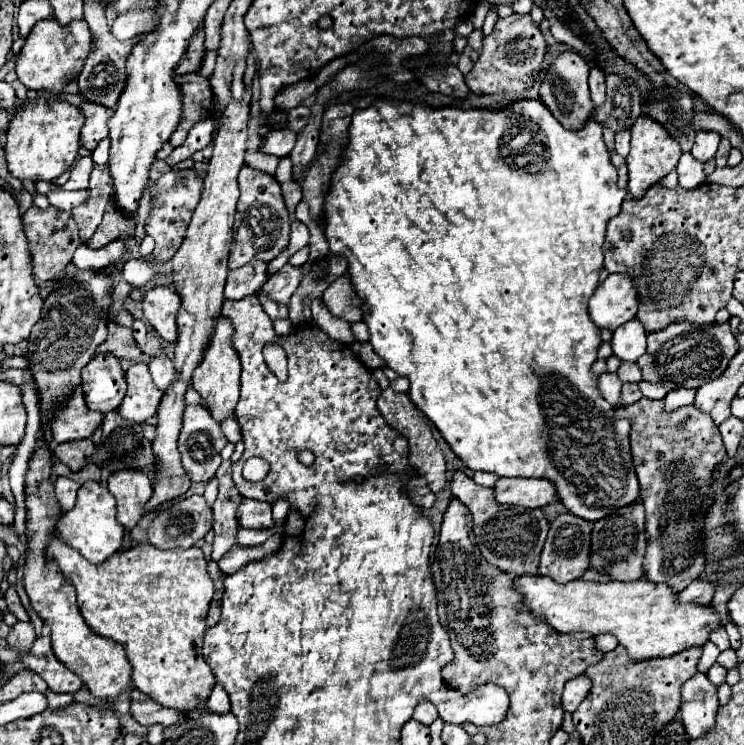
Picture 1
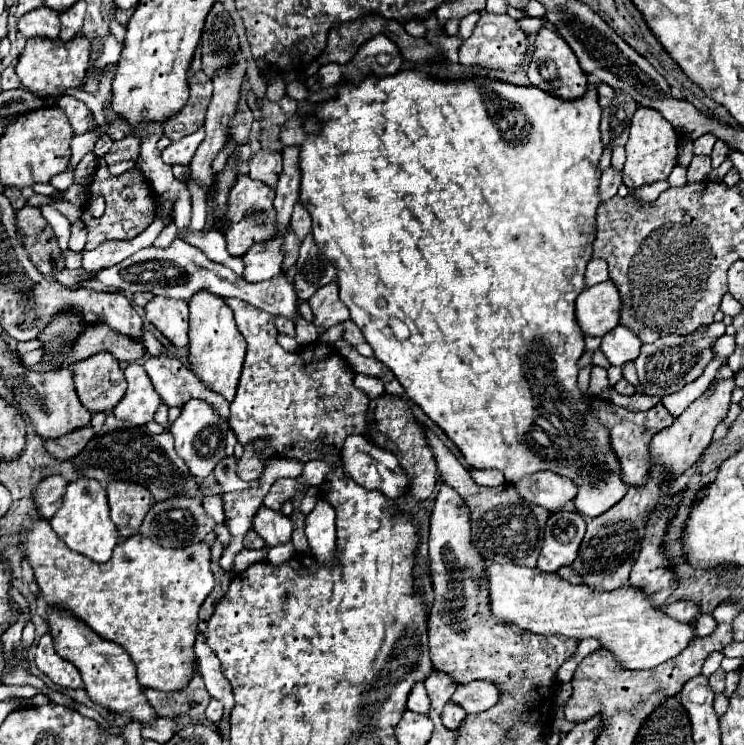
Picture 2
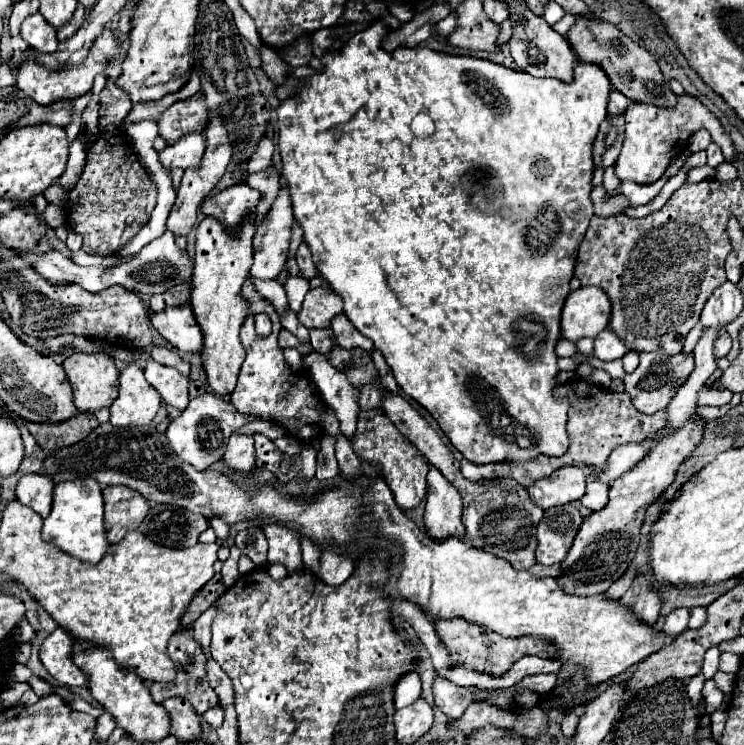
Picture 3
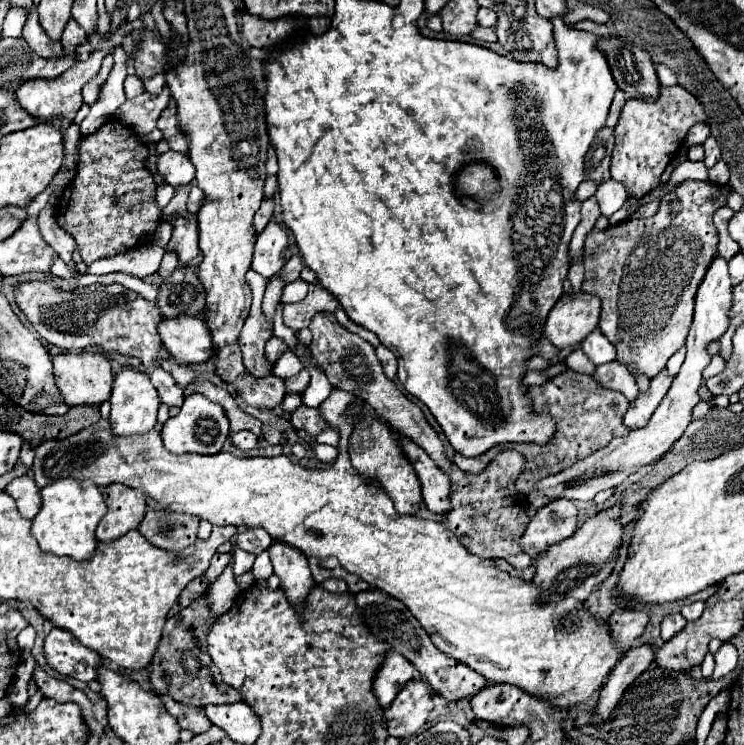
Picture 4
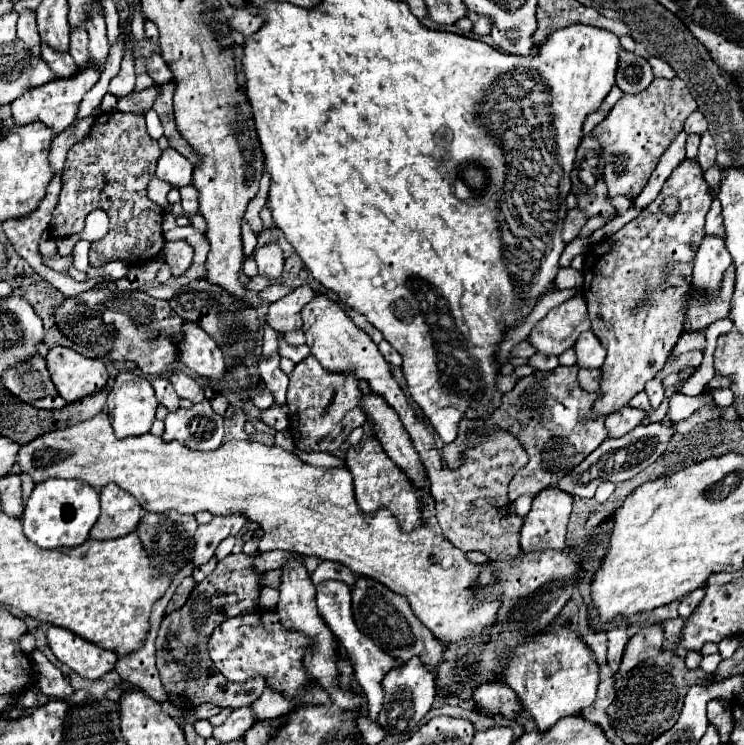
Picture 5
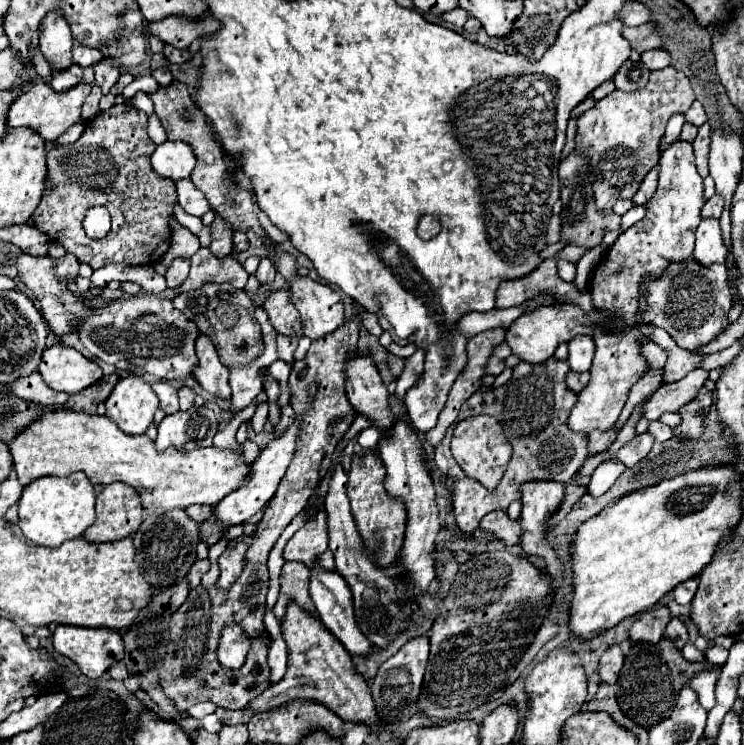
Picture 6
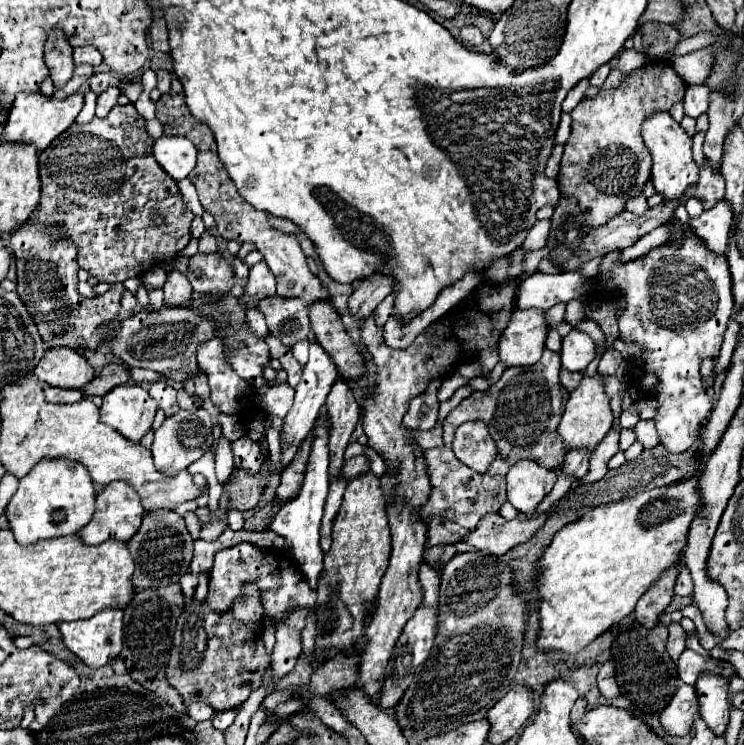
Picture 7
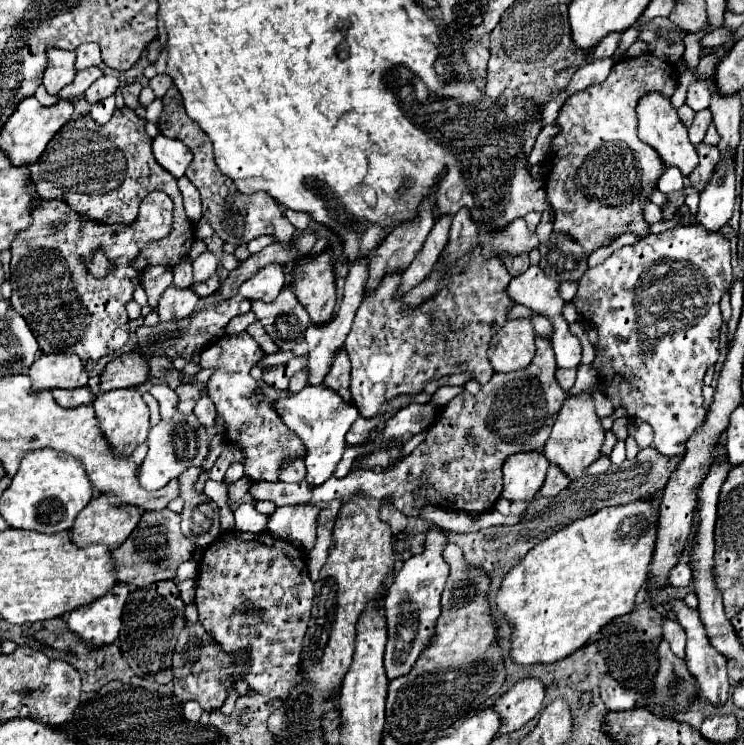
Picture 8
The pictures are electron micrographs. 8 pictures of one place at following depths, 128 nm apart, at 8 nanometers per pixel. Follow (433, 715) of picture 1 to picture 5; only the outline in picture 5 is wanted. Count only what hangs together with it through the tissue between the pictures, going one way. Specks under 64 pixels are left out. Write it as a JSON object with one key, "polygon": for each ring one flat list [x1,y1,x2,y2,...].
{"polygon":[[320,582,316,586,318,594,316,594,316,602,318,602,318,610,320,616,324,618,324,622,328,624,328,628,334,632,334,636,340,640,342,648,346,650,348,658,354,662,354,672,356,672,356,680,362,686,366,700,368,700,368,720,376,722,376,716,382,708,384,702,384,690,382,690,382,680,384,676,394,670,398,666,396,658,392,658,390,654,386,654,384,650,380,650,374,642,370,642,370,638,366,638,354,624,352,620,352,608,350,608,350,588,344,582]]}

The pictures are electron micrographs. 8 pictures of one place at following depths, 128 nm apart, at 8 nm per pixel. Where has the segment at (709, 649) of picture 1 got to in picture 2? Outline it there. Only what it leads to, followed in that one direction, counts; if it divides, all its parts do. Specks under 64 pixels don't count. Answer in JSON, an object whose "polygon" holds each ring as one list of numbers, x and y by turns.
{"polygon":[[712,652,712,654,706,658,704,666,702,666,702,674,704,674,704,676,710,676,710,674,720,666,722,658,724,658,724,654,722,654,722,652]]}

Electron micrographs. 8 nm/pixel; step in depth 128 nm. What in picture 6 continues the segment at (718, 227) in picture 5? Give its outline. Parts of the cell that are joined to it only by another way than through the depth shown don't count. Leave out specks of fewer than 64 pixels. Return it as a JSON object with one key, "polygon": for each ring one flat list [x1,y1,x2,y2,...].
{"polygon":[[712,196,702,208,702,218,720,218,722,210,724,210,722,196]]}

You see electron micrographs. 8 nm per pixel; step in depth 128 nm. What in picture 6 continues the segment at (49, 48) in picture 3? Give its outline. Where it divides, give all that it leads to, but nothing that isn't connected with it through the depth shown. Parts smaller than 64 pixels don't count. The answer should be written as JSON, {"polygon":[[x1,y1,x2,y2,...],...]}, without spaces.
{"polygon":[[72,64,68,66,66,70,60,70,56,66,50,68,50,74,52,74,52,88,58,90,58,92,64,92,64,90,70,90,72,86,80,84,82,82,82,68,78,64]]}

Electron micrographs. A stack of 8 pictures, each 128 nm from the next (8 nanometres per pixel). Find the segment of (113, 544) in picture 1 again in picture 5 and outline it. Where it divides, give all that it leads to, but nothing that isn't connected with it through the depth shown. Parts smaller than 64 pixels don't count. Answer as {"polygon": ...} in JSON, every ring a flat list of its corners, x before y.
{"polygon":[[46,480,34,486,32,496,26,502,22,516,24,534,28,540,44,550,76,548,88,540,90,528,96,524,100,514,100,494,86,482,78,480]]}

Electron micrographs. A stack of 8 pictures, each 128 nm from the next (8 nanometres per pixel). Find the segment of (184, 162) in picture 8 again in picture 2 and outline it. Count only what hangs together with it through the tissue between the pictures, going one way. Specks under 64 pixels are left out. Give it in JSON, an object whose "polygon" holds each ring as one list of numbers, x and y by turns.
{"polygon":[[204,128,196,130,194,134,182,138,180,142,172,142,164,152,162,152,162,160,166,164,184,164,188,166,194,152,198,150,198,146,202,144,202,138,204,138]]}

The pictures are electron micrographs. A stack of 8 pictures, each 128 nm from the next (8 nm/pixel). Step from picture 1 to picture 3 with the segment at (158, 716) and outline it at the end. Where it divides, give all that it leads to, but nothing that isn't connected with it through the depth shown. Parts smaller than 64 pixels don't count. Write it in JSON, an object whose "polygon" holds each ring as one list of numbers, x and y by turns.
{"polygon":[[182,628,178,634,174,634,174,638,170,640,170,646,168,646,168,654,170,658,174,660,174,664,178,666,178,678,176,682,170,682,170,684,152,684,150,686,150,694,154,698,154,702,164,702,166,698,172,698,172,696,180,696,184,700,190,700,192,708,198,712,198,714,204,714,208,708,216,706,218,704,218,696,216,692,210,688,208,680,206,680,206,656,202,654,200,646,194,642,192,634,188,628]]}

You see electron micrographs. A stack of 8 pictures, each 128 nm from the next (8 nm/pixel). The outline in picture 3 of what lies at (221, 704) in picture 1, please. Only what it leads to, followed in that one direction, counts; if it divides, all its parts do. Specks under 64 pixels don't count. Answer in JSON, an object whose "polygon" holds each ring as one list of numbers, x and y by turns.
{"polygon":[[214,706,214,708,206,710,202,718,204,718,212,728,218,728,218,726,222,724,222,720,224,720,224,710,222,710,220,706]]}

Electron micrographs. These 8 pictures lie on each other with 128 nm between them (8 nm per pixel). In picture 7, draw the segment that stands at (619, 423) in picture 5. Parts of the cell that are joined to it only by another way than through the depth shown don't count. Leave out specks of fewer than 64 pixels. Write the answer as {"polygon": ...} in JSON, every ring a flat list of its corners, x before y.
{"polygon":[[574,448,570,450,570,454,566,454,566,462,562,466,564,474,574,474,576,478,582,478,588,472,588,462,590,462,592,450,582,450,582,448]]}

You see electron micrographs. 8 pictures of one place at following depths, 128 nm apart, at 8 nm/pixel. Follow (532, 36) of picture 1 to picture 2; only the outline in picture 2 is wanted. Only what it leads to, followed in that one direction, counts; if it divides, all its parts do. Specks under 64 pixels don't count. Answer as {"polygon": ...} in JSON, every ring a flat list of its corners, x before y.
{"polygon":[[482,12,480,20,474,28,474,34,460,48,460,64,490,68,490,70,518,72,524,66,526,52,528,52,528,34,520,28,518,20,510,18,508,14,496,16,496,14]]}

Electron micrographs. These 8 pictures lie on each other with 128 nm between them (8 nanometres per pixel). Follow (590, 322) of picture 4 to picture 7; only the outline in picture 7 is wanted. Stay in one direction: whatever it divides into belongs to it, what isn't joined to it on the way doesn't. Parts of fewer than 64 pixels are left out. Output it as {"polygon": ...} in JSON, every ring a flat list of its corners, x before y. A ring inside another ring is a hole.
{"polygon":[[574,300,574,302,568,302,566,304,566,316,564,320,570,324,570,326,578,326,582,320,584,320,584,310,582,310,582,302,580,300],[538,308,514,310,498,342,500,362,506,366,532,366,540,360,548,336,546,312]]}

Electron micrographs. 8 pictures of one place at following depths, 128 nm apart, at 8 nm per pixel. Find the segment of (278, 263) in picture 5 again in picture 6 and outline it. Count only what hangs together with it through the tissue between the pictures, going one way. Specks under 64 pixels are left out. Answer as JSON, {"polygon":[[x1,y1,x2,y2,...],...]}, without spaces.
{"polygon":[[262,258,262,260,260,260,260,266,258,266,258,270,256,270,254,276,256,276,262,284,272,284,272,280,274,280,274,276,276,276,276,268,274,268,272,260,270,260,270,258]]}

